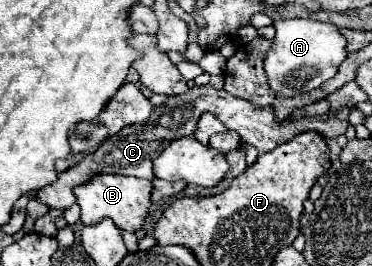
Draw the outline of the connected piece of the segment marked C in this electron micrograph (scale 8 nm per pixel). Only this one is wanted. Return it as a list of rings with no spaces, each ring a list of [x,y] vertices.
[[[195,85],[191,89],[187,89],[183,95],[175,95],[169,97],[165,105],[159,105],[153,109],[151,117],[147,123],[141,125],[129,125],[125,129],[121,129],[121,133],[109,137],[95,153],[83,157],[77,165],[69,167],[67,171],[59,173],[59,179],[47,187],[43,187],[41,191],[37,191],[37,199],[47,205],[49,209],[69,209],[75,203],[73,197],[73,187],[79,185],[81,181],[87,181],[93,173],[125,173],[125,175],[133,175],[133,177],[141,177],[141,179],[149,179],[153,181],[153,159],[177,137],[185,137],[185,135],[193,135],[193,131],[197,129],[197,121],[201,113],[213,113],[227,129],[233,129],[241,135],[243,141],[251,143],[253,147],[257,147],[259,151],[271,151],[277,145],[293,139],[299,133],[305,131],[317,131],[323,137],[337,137],[341,133],[345,133],[347,129],[347,111],[349,107],[343,107],[339,111],[339,115],[325,115],[325,117],[303,117],[297,121],[283,121],[277,123],[273,117],[271,109],[257,109],[253,103],[233,97],[229,95],[225,89],[215,89],[213,85]]]

